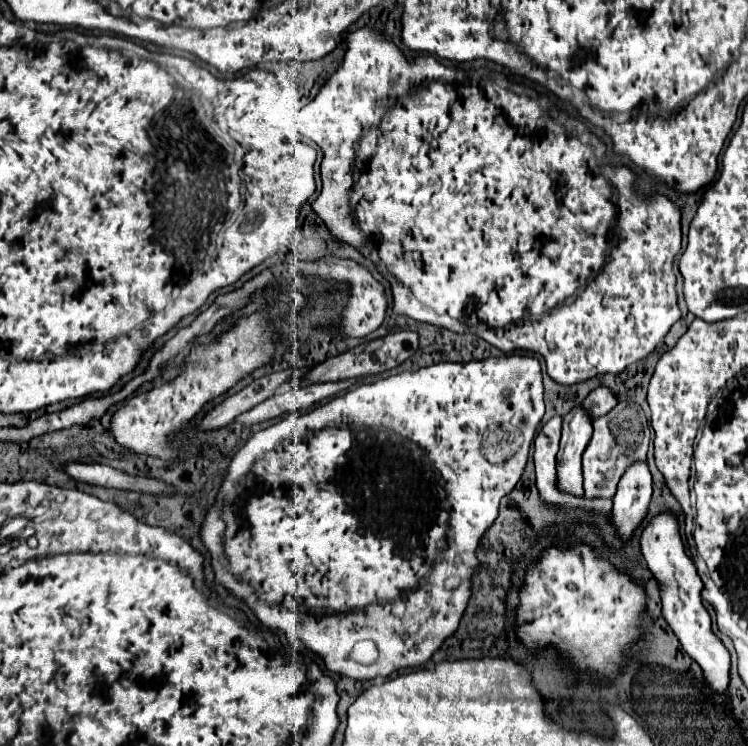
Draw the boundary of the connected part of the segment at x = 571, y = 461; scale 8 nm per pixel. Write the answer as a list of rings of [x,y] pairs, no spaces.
[[[581,404],[573,406],[573,410],[563,418],[563,432],[557,454],[557,482],[561,490],[577,496],[583,494],[581,454],[591,440],[591,422],[591,414],[587,414]]]

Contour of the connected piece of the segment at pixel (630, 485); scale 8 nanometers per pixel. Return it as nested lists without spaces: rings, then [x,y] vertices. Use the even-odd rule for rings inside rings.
[[[633,462],[623,478],[619,480],[617,494],[613,496],[613,524],[617,526],[623,538],[629,538],[631,532],[641,524],[647,514],[651,500],[651,472],[647,462]]]

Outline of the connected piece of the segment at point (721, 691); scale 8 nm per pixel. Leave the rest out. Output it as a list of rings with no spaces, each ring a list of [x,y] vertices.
[[[661,510],[653,520],[649,520],[649,524],[641,532],[641,552],[647,560],[649,570],[661,584],[663,616],[667,624],[677,634],[683,650],[701,666],[705,686],[719,696],[727,696],[731,656],[725,644],[711,630],[711,616],[701,602],[703,584],[701,578],[697,576],[693,560],[683,550],[677,514],[673,514],[671,510]]]

